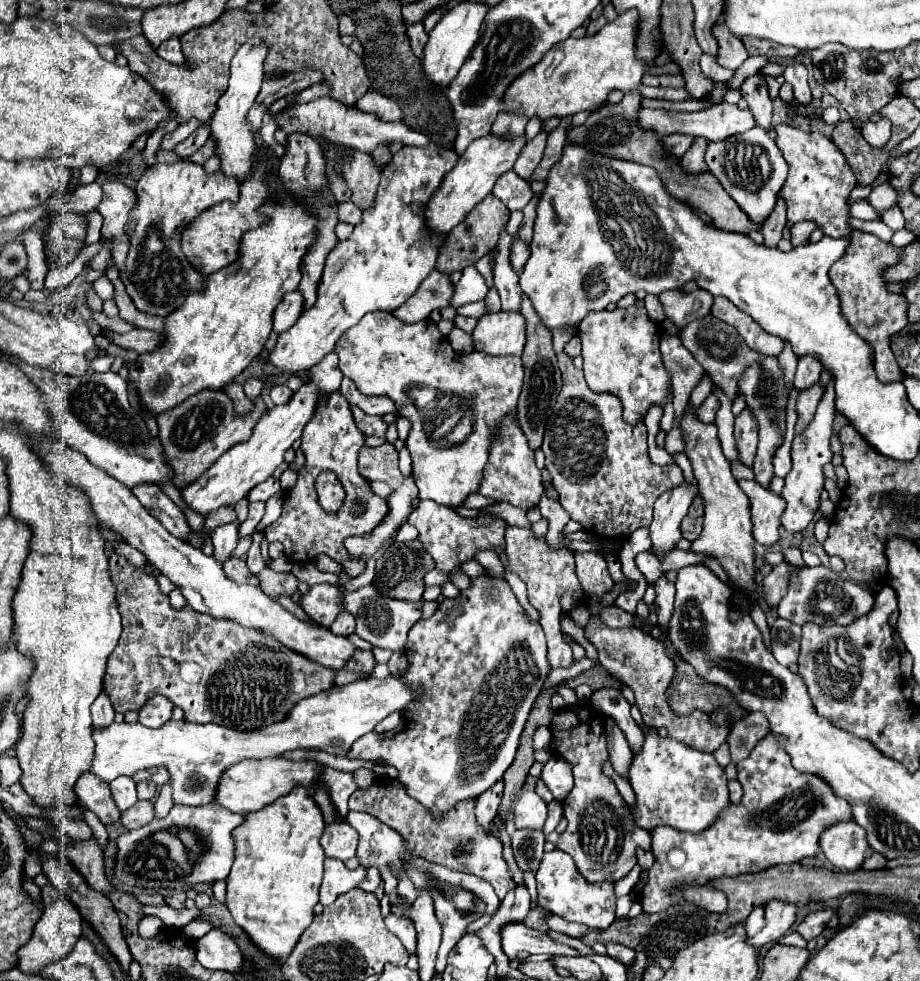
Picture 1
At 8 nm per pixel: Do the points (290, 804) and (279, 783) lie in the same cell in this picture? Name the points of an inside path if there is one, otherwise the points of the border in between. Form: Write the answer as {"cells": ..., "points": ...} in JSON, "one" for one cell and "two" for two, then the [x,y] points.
{"cells":"two","points":[[269,805],[272,805],[275,801],[281,800],[281,797],[285,797],[285,795],[292,793],[293,789],[304,788]]}

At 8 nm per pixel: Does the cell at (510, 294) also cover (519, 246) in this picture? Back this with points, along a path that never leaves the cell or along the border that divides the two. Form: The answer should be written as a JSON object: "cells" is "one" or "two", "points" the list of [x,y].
{"cells":"two","points":[[514,238],[510,258],[513,269],[519,274]]}

